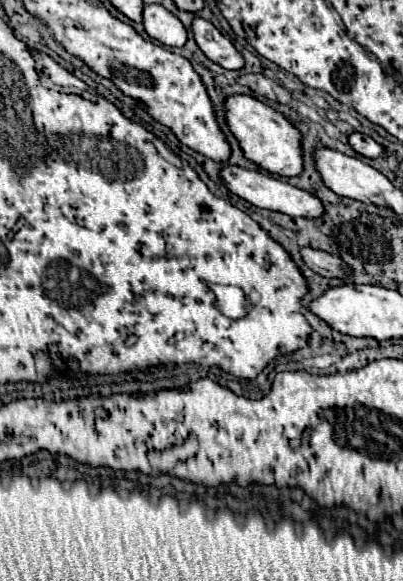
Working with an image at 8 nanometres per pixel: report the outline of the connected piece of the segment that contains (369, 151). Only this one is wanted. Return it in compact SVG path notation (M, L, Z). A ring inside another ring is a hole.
M353 133L353 135L349 137L349 143L351 143L351 147L353 147L359 155L363 155L363 157L377 159L377 157L383 157L383 155L385 155L383 145L379 145L377 141L373 141L371 137L367 137L367 135L363 135L363 133Z

